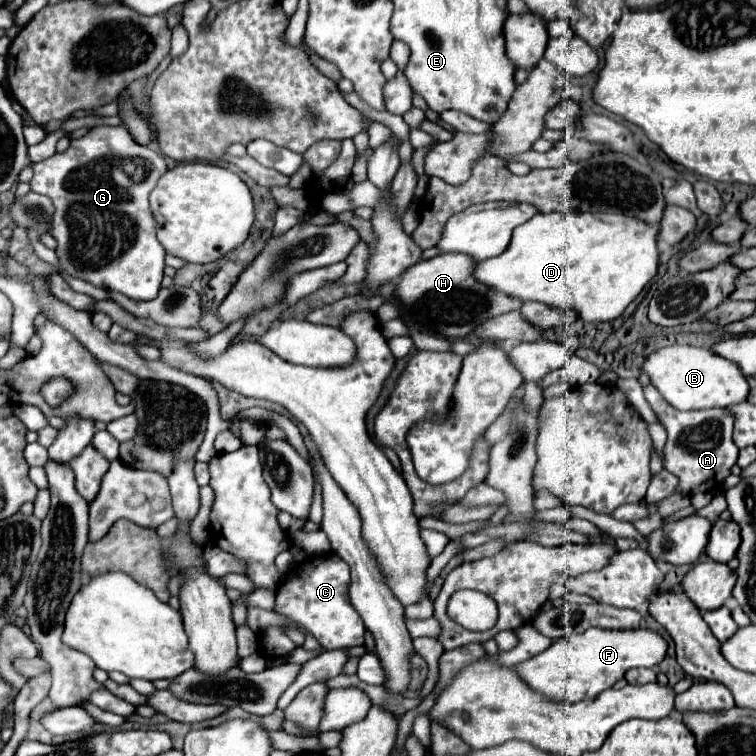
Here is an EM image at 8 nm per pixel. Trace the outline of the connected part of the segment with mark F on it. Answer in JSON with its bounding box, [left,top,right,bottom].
[516,628,668,702]

